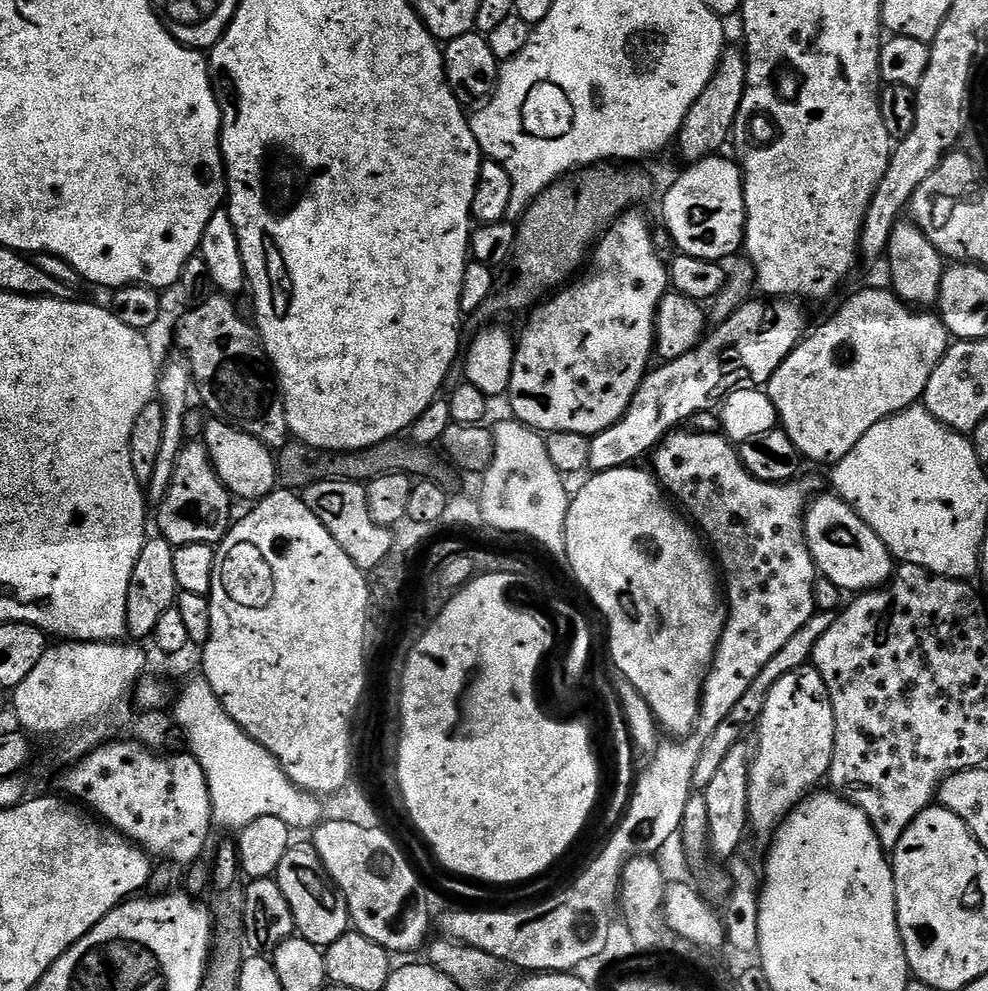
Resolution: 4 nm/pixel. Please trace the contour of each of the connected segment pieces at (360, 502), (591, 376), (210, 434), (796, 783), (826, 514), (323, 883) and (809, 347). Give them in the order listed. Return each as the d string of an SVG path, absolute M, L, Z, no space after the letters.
M327 480L303 489L302 495L314 518L318 518L318 522L322 522L326 530L330 530L330 538L334 538L334 542L338 542L338 546L342 546L342 550L350 554L350 562L354 562L354 566L361 568L365 574L371 573L378 562L382 562L382 558L394 551L393 529L378 526L378 522L370 518L368 490L365 485L349 480Z
M643 211L625 212L600 237L590 256L588 273L586 268L575 282L531 309L528 325L518 336L514 370L506 393L519 423L541 434L573 432L591 438L614 426L614 422L626 414L638 386L653 363L656 311L661 298L670 288L668 268L665 261L664 264L660 261L656 244L652 241L652 228L640 212Z
M219 418L209 419L204 428L203 443L206 445L214 470L233 497L259 502L277 491L276 456L273 449L267 448L258 438L246 434L235 423Z
M805 666L794 670L790 674L786 674L786 678L778 678L778 682L774 682L774 686L770 690L770 698L766 698L766 710L762 710L759 720L757 720L754 725L754 733L755 732L756 744L754 743L754 751L752 754L750 792L748 794L748 822L753 833L755 831L761 832L765 838L768 838L775 833L776 829L784 823L785 818L787 818L802 801L812 795L813 792L817 791L817 789L825 783L828 771L832 765L832 759L834 758L834 734L836 733L836 727L834 726L834 706L830 706L830 690L826 690L826 682L822 682L822 674L818 674L818 670L814 667Z
M835 494L820 496L809 503L804 514L804 533L817 573L845 593L859 594L889 583L894 571L894 557L882 538L858 513Z
M296 842L286 850L274 879L282 894L286 894L286 902L290 902L296 932L306 942L326 950L350 931L348 904L330 878L318 850L310 842Z
M864 288L861 292L854 293L837 310L836 317L833 320L826 321L816 333L813 331L811 334L805 335L798 347L786 358L786 362L782 362L782 366L778 366L778 370L774 370L774 374L768 379L766 385L768 397L772 399L776 407L779 427L784 429L784 433L788 435L790 442L794 442L794 446L799 450L805 461L813 460L814 463L825 464L825 466L837 464L839 460L846 458L846 454L850 454L850 450L854 450L854 446L858 446L862 434L866 434L866 430L870 430L870 426L882 422L888 416L893 416L902 410L911 408L923 397L926 382L930 382L932 368L948 353L950 347L947 326L942 323L939 315L933 314L931 316L932 314L928 310L913 310L891 290L883 292L880 288Z

